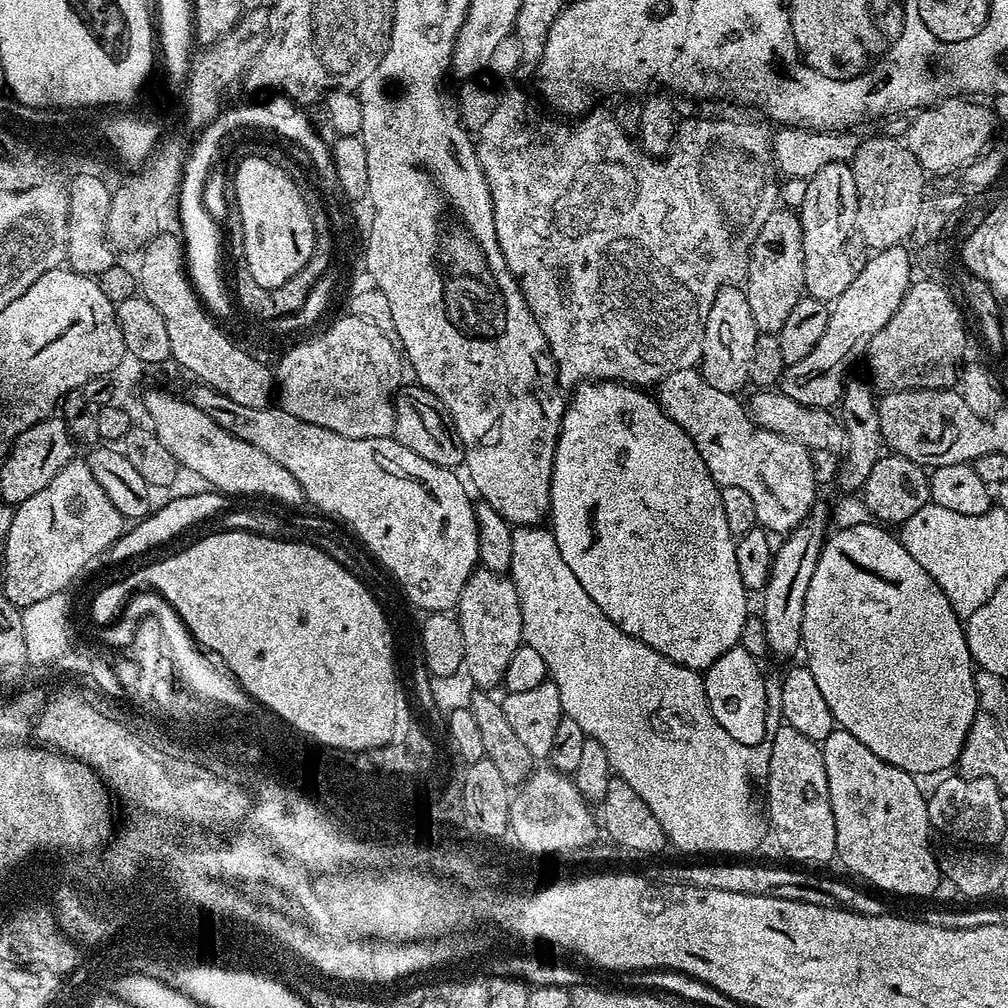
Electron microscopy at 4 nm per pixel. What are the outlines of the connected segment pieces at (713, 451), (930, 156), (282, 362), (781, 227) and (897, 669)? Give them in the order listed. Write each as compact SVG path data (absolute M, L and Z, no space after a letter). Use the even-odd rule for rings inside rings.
M696 368L674 370L674 374L659 381L659 388L660 407L686 430L717 484L721 488L739 486L750 494L757 525L772 534L787 534L797 528L817 503L818 485L809 449L785 436L757 428L749 409L745 405L743 408L733 393L714 390Z
M945 98L923 110L917 111L908 128L906 143L914 158L924 168L925 173L935 174L937 177L959 173L968 167L978 156L989 147L994 125L994 113L991 107L975 104L972 98Z
M341 315L337 319L336 328L328 333L323 340L316 341L316 344L296 344L292 346L283 357L278 360L274 368L274 380L278 385L279 403L290 414L294 414L294 418L302 418L302 422L310 422L314 426L322 426L326 430L334 430L334 434L342 434L346 438L378 438L379 436L392 436L394 430L394 406L396 405L396 394L401 387L400 380L400 360L402 364L402 356L398 351L397 345L390 338L386 338L386 334L382 334L382 330L378 330L378 326L374 326L374 322L366 322L357 316Z
M777 210L762 222L762 230L754 238L751 254L748 256L747 270L744 275L744 289L750 314L754 317L754 324L759 333L779 335L787 316L794 310L794 305L805 295L805 254L802 253L802 226L800 217L792 210Z
M867 522L833 531L825 539L824 549L821 550L818 558L818 566L814 570L814 578L810 578L810 590L806 590L800 635L802 656L808 659L805 660L806 667L810 670L810 674L814 674L814 682L818 682L818 690L822 690L822 698L826 698L826 706L830 706L833 721L850 734L854 734L854 738L858 738L862 746L874 750L874 754L878 754L878 758L882 758L887 764L893 764L923 778L931 772L943 773L948 770L943 768L948 768L951 764L953 767L959 761L964 740L978 713L977 673L974 671L972 655L964 637L964 624L961 618L956 616L946 594L935 584L934 578L907 553L899 539L893 534L891 536L887 531L891 532L879 523Z

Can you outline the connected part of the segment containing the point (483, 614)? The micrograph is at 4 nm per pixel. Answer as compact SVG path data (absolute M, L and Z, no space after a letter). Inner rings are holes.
M483 566L477 567L460 595L458 619L462 626L462 642L464 643L463 671L468 672L469 678L476 683L477 689L496 690L492 689L496 687L499 689L504 679L506 666L510 666L510 658L514 658L514 650L520 648L524 639L522 610L518 602L518 590L512 579L507 575L486 570Z

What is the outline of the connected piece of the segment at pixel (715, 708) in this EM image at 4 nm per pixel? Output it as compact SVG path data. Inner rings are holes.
M736 645L714 660L703 673L708 710L720 728L740 745L755 748L767 737L766 712L770 704L765 696L765 682L760 664L744 647Z

